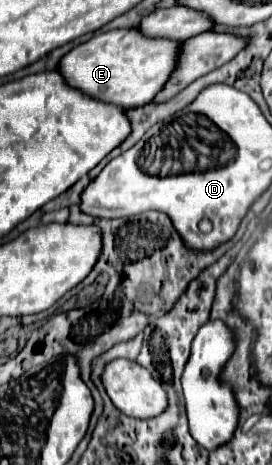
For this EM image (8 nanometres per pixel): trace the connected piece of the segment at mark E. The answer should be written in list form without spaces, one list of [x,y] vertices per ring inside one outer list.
[[[116,28],[102,32],[88,42],[70,50],[58,70],[64,74],[66,82],[98,100],[112,102],[124,108],[138,108],[154,100],[154,94],[166,86],[174,66],[178,66],[176,56],[182,52],[182,40],[150,38],[140,32],[140,28]]]

